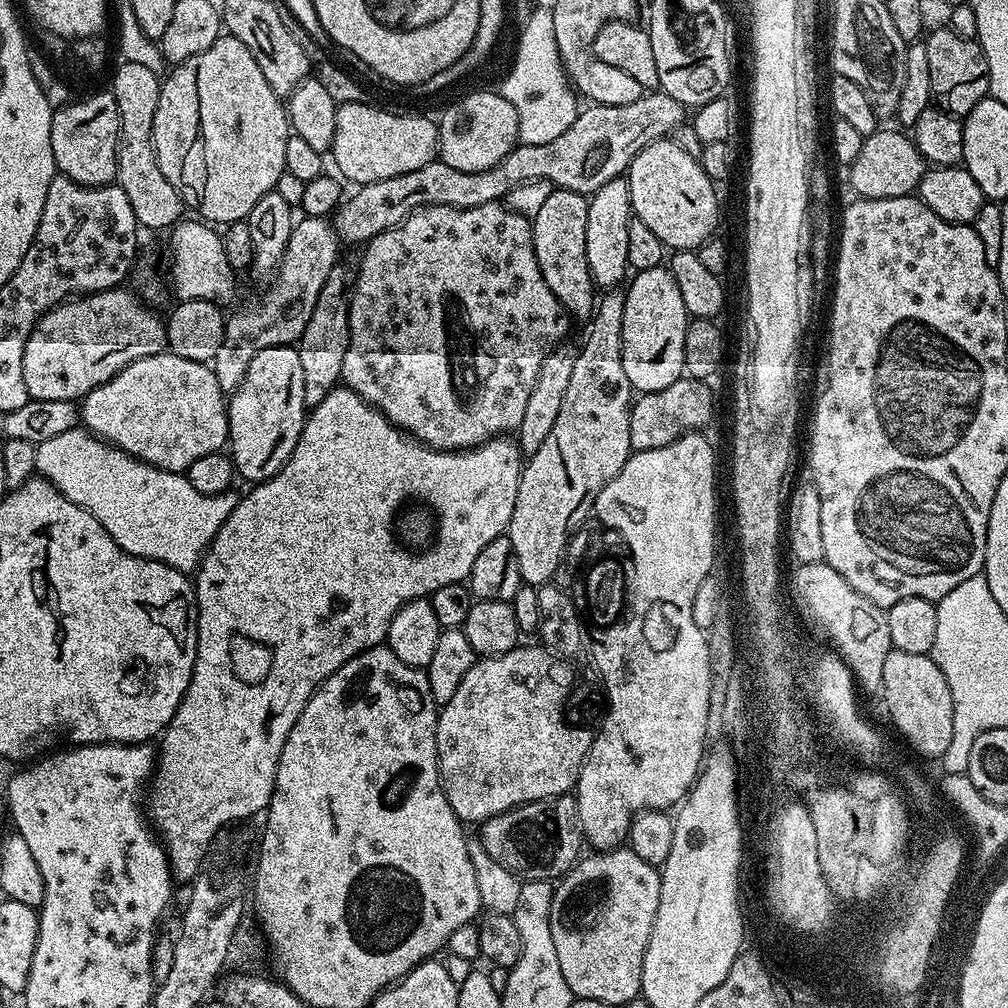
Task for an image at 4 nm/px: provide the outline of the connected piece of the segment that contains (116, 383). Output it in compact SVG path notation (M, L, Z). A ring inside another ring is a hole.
M167 350L126 366L114 374L110 382L90 390L90 394L82 397L78 416L92 435L167 472L187 473L188 467L198 462L198 458L221 451L228 442L226 393L218 386L218 378L211 367L202 362L190 362L190 358L178 358L178 354Z

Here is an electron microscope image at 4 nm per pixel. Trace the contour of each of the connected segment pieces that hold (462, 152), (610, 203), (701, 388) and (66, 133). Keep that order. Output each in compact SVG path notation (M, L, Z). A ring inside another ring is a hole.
M496 90L466 93L438 116L438 127L438 159L446 166L454 166L454 170L490 170L490 166L498 166L519 141L518 112Z
M624 176L606 182L606 186L598 186L598 190L588 197L586 262L593 285L597 289L607 290L623 285L629 275L630 269L626 258L628 231L630 231L628 221L633 219L633 216L630 186Z
M681 378L666 390L654 390L637 395L630 410L630 442L638 452L658 450L677 440L681 434L704 430L712 420L712 392L702 380Z
M111 91L96 92L57 107L50 126L50 150L54 150L57 173L87 188L102 188L116 178L116 155L120 145L118 102Z

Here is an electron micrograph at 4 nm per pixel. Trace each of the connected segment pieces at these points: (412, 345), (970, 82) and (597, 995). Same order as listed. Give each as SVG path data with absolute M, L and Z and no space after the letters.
M504 202L483 204L473 208L454 206L430 206L412 212L398 226L378 234L363 245L364 257L360 268L355 269L350 306L350 338L346 346L346 358L342 358L343 387L356 392L367 404L372 404L391 424L404 429L424 444L437 448L439 452L459 452L465 448L476 448L488 440L503 437L511 430L519 429L522 414L530 392L538 382L542 362L565 339L570 317L558 302L558 298L546 286L542 270L538 270L538 258L534 258L532 222L523 212L515 212Z
M951 26L936 28L927 33L923 41L926 46L926 55L930 61L930 86L932 87L933 101L951 116L963 118L982 102L982 98L990 95L990 74L986 54L980 49L976 40L967 40L954 34Z
M621 846L611 850L600 850L596 856L585 855L572 865L572 869L555 885L553 906L550 908L550 933L554 940L555 953L566 984L576 998L594 998L598 1002L606 1002L609 1006L623 1006L635 996L641 995L642 962L646 954L646 946L650 942L650 930L654 926L654 914L658 910L658 894L660 893L660 874L653 865L642 862L638 854L632 852L631 847Z

